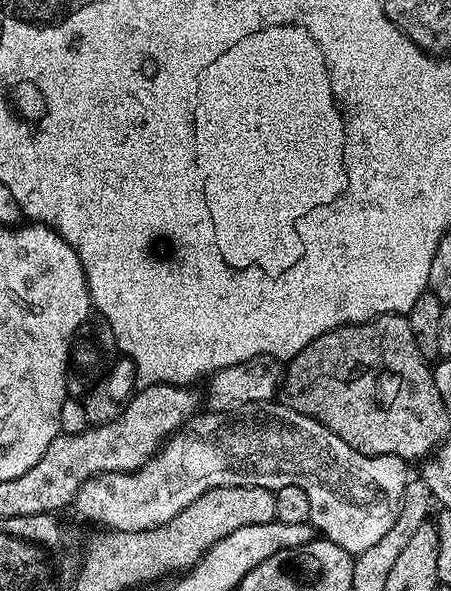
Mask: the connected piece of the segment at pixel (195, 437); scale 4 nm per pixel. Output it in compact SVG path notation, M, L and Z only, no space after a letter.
M266 402L249 404L246 408L237 409L236 412L206 411L204 414L195 416L181 431L170 436L165 441L165 445L142 468L137 468L134 472L104 472L83 482L83 486L73 500L72 507L77 508L79 515L86 516L87 519L94 520L97 524L102 524L100 526L102 529L115 532L138 532L148 528L158 528L163 526L163 522L171 522L171 518L175 518L175 514L179 514L179 510L191 506L191 502L195 502L195 498L207 494L212 488L259 486L276 490L283 486L299 486L303 490L307 490L307 499L311 502L308 523L312 524L324 539L335 542L335 546L347 550L350 554L356 554L363 550L371 550L371 546L375 546L375 542L379 542L379 538L383 538L383 534L387 534L387 530L391 530L401 509L401 504L405 500L405 488L411 479L410 473L405 473L405 468L407 468L406 461L400 460L398 456L368 456L366 452L360 452L359 449L352 448L350 444L343 442L343 438L339 438L334 432L327 430L327 426L323 426L315 418L311 418L307 414L299 414L294 408L287 407L283 402Z

